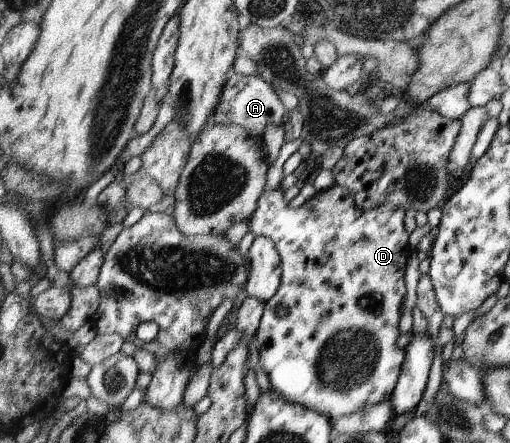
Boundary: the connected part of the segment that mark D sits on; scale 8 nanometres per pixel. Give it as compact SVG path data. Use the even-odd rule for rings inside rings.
M333 184L329 189L318 191L298 209L289 209L288 202L283 198L284 191L267 190L262 193L258 201L258 209L248 221L248 228L256 238L265 236L271 238L275 244L281 260L282 276L279 289L273 299L266 301L265 311L262 313L261 323L256 331L256 341L260 348L260 361L263 363L271 383L271 390L279 396L306 406L309 409L325 414L332 421L348 416L355 411L373 408L377 404L389 401L391 393L394 393L395 383L398 383L402 375L402 365L405 363L406 351L397 346L399 339L399 319L401 319L401 303L405 297L405 259L409 255L407 247L407 231L403 227L405 208L395 204L381 204L377 208L361 209L354 201L354 194L346 188ZM285 305L289 309L287 317L279 318L275 313L277 306Z

